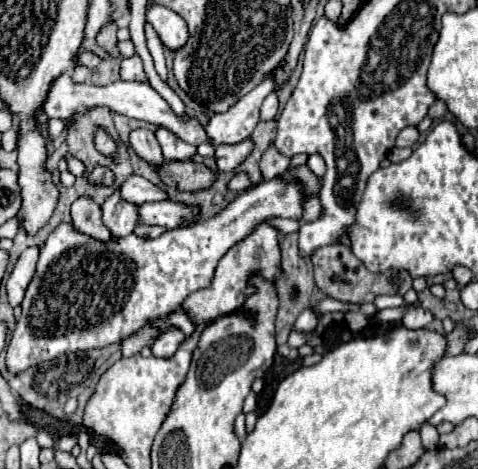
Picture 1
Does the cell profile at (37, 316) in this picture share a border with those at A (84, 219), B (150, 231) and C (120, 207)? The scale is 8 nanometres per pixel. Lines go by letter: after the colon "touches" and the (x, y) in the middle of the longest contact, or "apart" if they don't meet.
A: touches (88, 234)
B: touches (149, 237)
C: touches (122, 236)

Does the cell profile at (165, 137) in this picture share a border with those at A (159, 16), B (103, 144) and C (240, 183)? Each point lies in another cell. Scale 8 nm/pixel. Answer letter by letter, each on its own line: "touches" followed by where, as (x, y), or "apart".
A: apart
B: apart
C: apart

